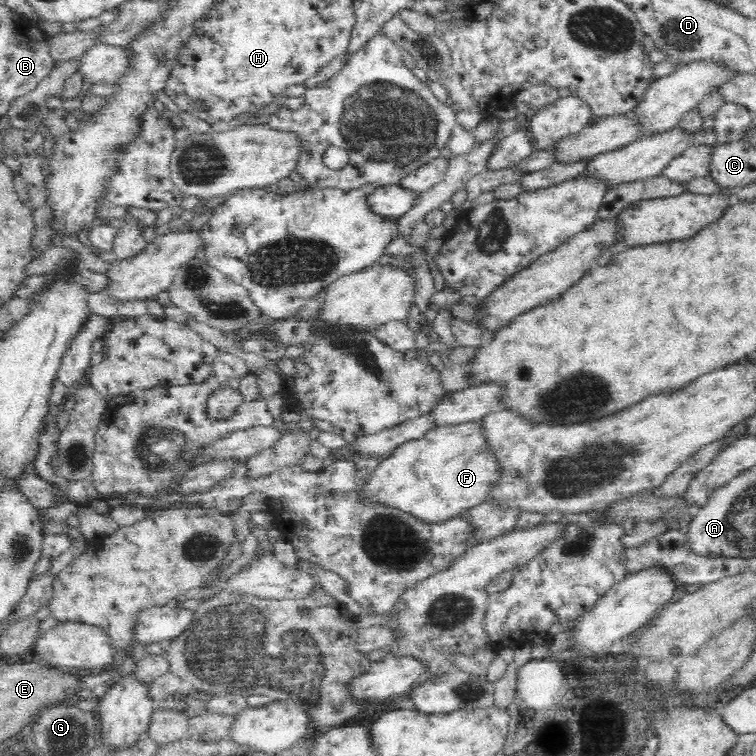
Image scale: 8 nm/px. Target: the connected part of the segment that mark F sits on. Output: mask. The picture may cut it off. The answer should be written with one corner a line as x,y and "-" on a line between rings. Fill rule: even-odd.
466,422
450,426
440,426
427,431
420,438
401,444
392,454
380,461
376,470
364,480
360,486
360,499
372,505
384,505
412,515
426,524
434,524
450,520
484,503
484,498
492,489
492,482
498,478
498,461
486,445
483,429
479,423

